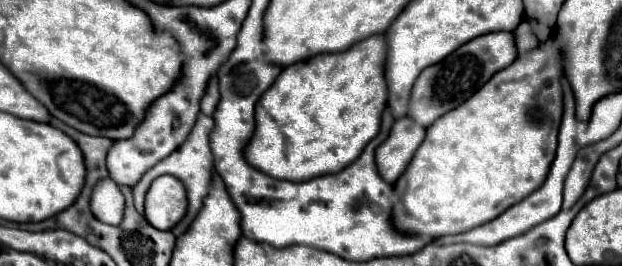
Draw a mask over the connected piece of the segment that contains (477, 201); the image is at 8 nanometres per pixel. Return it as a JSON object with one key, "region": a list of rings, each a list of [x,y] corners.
{"region":[[[554,37],[540,43],[536,51],[518,57],[512,65],[498,71],[482,89],[478,89],[478,93],[474,93],[474,97],[470,97],[470,101],[452,109],[446,117],[440,117],[426,129],[424,141],[394,185],[394,229],[400,229],[400,233],[406,235],[426,235],[430,239],[466,233],[492,221],[544,183],[556,153],[556,135],[562,119],[562,53],[558,49]]]}

